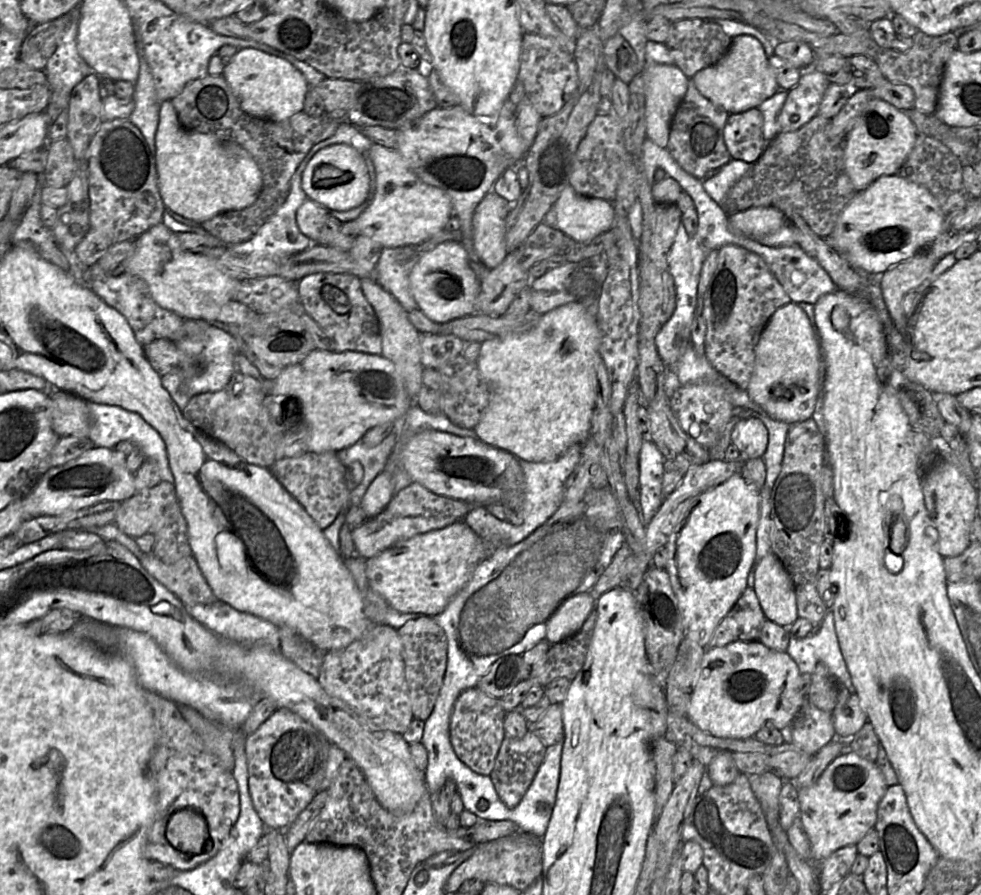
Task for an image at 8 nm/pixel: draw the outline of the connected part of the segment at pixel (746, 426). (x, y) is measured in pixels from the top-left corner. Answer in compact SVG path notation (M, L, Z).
M755 417L735 420L731 428L731 444L737 447L742 458L762 458L768 445L768 430L764 423Z

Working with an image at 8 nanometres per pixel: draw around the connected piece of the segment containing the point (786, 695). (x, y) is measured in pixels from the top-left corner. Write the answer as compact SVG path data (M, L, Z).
M736 641L707 649L704 653L693 684L687 717L699 729L714 737L753 738L762 727L780 731L791 725L804 703L805 696L800 691L800 671L790 655L774 651L759 641Z

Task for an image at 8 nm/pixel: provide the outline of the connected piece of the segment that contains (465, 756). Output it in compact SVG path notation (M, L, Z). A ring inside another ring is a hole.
M477 686L464 690L454 704L450 718L450 741L452 747L457 757L478 774L489 776L495 766L497 755L505 738L505 713L500 699L484 693Z

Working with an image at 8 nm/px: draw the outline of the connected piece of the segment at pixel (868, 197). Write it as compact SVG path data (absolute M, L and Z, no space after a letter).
M899 175L881 176L854 195L842 211L833 231L825 239L855 268L880 277L891 267L931 245L942 230L945 217L938 200L924 186Z

